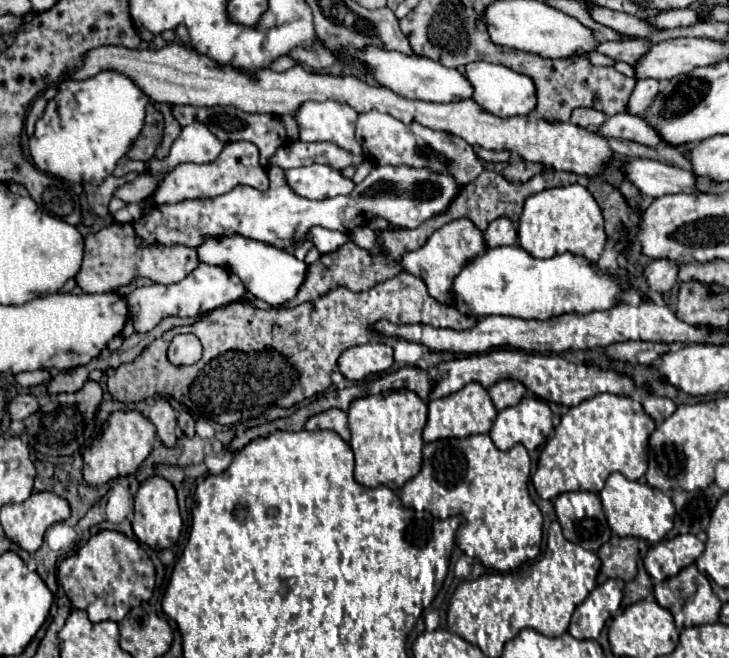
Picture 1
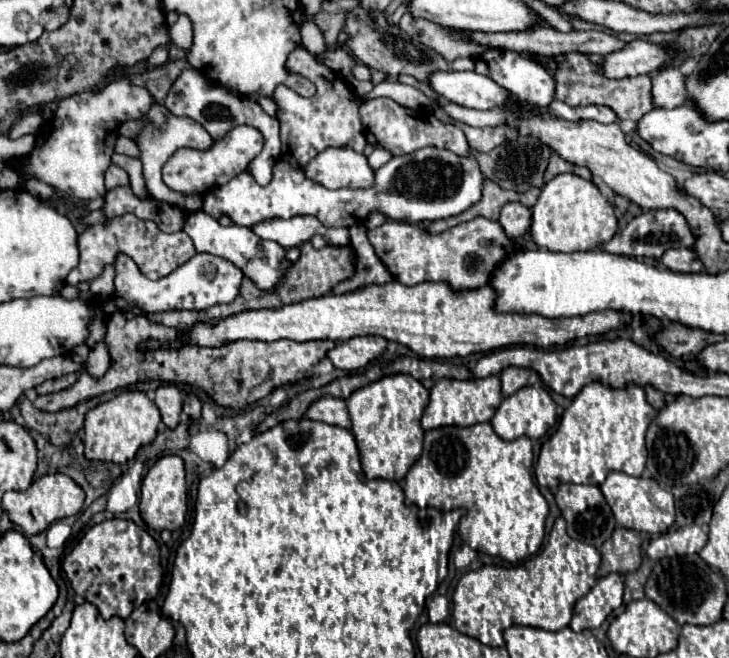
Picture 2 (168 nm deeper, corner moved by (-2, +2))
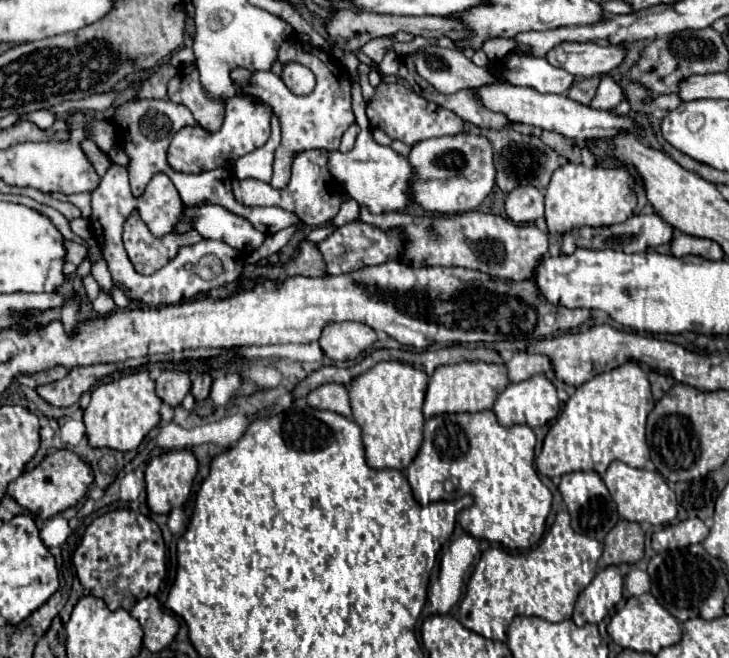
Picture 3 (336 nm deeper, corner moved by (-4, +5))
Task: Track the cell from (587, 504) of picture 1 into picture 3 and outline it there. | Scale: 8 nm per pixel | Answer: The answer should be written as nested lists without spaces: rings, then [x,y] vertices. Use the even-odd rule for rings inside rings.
[[[574,471],[574,473],[566,473],[562,475],[562,481],[558,485],[562,499],[568,507],[568,513],[572,517],[572,529],[576,533],[594,537],[598,541],[604,541],[604,537],[608,535],[608,531],[616,525],[618,521],[618,511],[616,511],[616,503],[612,501],[602,477],[596,471]]]

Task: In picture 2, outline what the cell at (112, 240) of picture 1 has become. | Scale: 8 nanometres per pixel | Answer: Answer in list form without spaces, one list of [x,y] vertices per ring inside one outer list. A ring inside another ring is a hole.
[[[124,214],[112,218],[108,224],[102,226],[88,226],[80,236],[78,236],[78,246],[80,246],[80,264],[68,274],[68,284],[78,284],[78,282],[92,282],[98,278],[108,264],[114,264],[118,254],[130,256],[140,272],[148,276],[150,280],[158,280],[174,272],[178,266],[188,262],[196,250],[190,240],[190,236],[184,230],[178,232],[162,232],[154,222],[150,220],[140,220],[134,214]]]

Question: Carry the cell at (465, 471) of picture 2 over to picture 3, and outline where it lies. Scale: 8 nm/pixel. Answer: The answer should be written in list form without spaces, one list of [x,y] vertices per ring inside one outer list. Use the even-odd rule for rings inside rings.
[[[492,409],[476,413],[444,413],[426,419],[424,441],[406,469],[408,483],[416,495],[416,501],[446,501],[470,495],[474,499],[470,509],[464,509],[458,515],[458,521],[464,531],[476,539],[488,539],[504,545],[506,549],[530,549],[534,547],[546,531],[546,520],[552,505],[550,489],[540,481],[534,466],[536,435],[528,425],[510,425],[504,427],[498,423]]]

